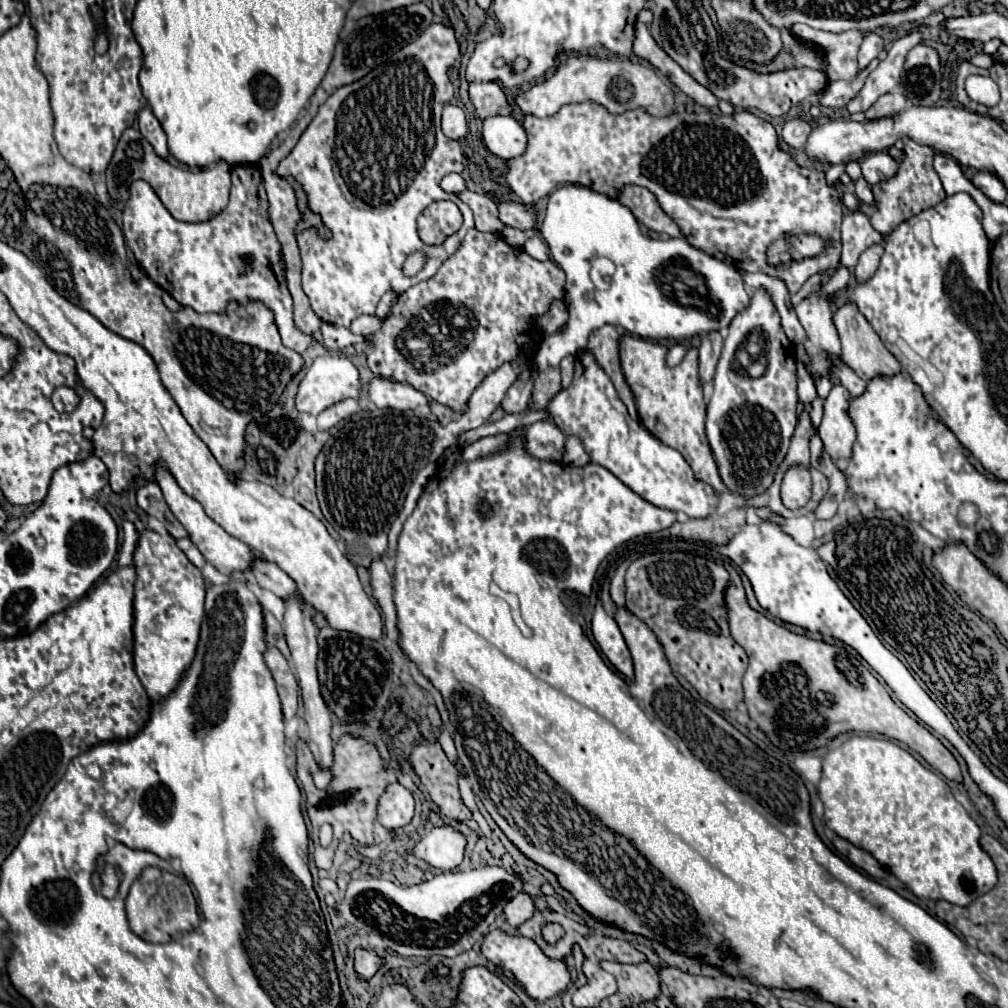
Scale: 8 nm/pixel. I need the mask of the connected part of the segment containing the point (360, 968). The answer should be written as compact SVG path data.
M357 951L357 955L355 955L355 971L363 979L371 979L379 971L381 963L383 961L373 951Z

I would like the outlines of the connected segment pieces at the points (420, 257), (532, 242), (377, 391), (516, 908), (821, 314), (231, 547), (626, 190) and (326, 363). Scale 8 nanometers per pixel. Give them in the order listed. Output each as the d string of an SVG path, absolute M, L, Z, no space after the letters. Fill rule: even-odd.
M421 252L409 254L403 263L403 273L408 277L416 275L423 268L425 260L425 255Z
M529 237L529 239L525 241L523 249L525 249L531 257L535 257L535 259L539 259L539 261L547 261L547 259L549 259L549 247L545 245L545 241L543 241L541 237Z
M373 377L369 381L369 399L381 407L381 409L397 409L397 411L407 411L407 409L415 409L419 405L427 405L427 397L423 393L419 393L417 389L391 381L391 379L383 379L383 377Z
M519 893L517 897L513 897L507 905L505 905L505 911L503 911L503 917L509 925L513 927L519 927L521 923L525 923L535 911L535 905L533 905L533 899L529 899L529 895L525 893Z
M803 299L795 309L801 325L807 331L805 347L807 347L807 353L811 355L811 371L819 377L819 375L827 375L829 371L827 353L841 355L841 343L837 337L837 329L831 321L833 309L829 309L829 303L821 303L823 307L815 307L817 303L819 301ZM805 301L809 303L809 307Z
M157 467L155 479L157 479L157 485L159 485L161 491L163 491L163 497L165 497L167 505L169 505L171 513L173 513L173 515L177 517L177 521L189 531L191 541L197 545L197 549L203 553L203 557L205 557L211 565L215 565L215 567L217 567L221 573L225 573L225 575L231 575L233 571L239 571L239 569L247 569L247 565L251 563L251 559L255 559L255 553L251 553L251 549L249 549L245 543L241 543L239 539L235 539L235 537L231 537L229 533L225 533L213 519L209 519L207 513L203 511L201 503L197 503L193 497L185 495L185 493L179 489L177 481L175 481L163 467Z
M629 185L621 189L619 201L623 205L627 205L631 209L631 213L649 229L659 231L659 233L667 233L669 237L681 237L681 229L677 227L677 223L673 219L669 219L669 215L665 215L665 211L659 207L657 197L645 189L645 187L637 187L637 185Z
M323 355L317 357L311 367L307 367L305 377L301 379L299 387L297 387L297 397L295 397L295 407L297 411L305 411L311 415L319 415L323 409L331 407L333 403L347 399L347 397L357 397L361 391L361 381L359 381L359 371L357 367L345 357L331 357L331 355Z

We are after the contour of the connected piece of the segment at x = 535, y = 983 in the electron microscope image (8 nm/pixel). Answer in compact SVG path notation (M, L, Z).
M499 929L489 931L489 935L481 943L481 955L487 957L491 963L495 963L507 979L521 985L521 989L525 991L527 997L531 997L539 1003L545 1003L547 999L555 997L557 993L567 991L569 985L571 985L571 977L569 977L569 971L567 971L565 963L545 957L543 951L527 937L507 935Z

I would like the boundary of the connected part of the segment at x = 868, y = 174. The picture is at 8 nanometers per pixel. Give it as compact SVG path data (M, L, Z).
M879 151L879 153L867 155L861 161L861 169L863 169L863 177L867 179L867 183L877 185L879 181L885 181L895 175L897 161L887 151Z

